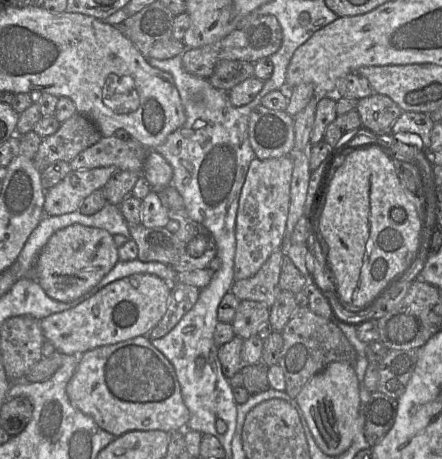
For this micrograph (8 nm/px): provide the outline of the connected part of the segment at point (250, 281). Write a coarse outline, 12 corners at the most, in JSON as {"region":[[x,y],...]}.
{"region":[[274,251],[254,276],[234,281],[241,301],[270,308],[282,291],[283,256]]}

